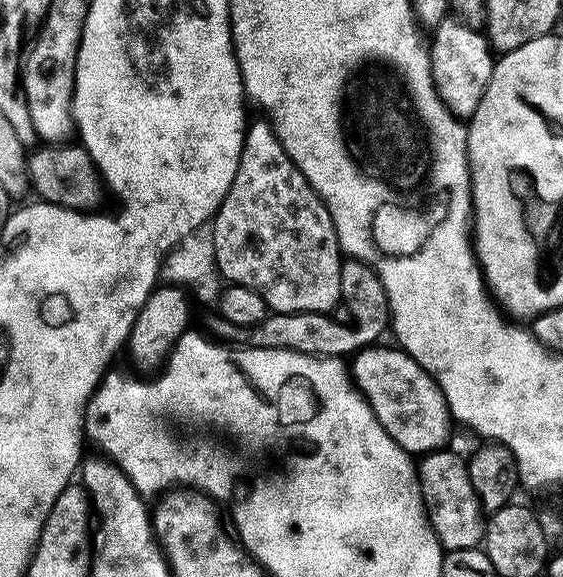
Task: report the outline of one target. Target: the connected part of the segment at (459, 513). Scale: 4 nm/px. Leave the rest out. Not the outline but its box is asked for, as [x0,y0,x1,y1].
[417,450,487,551]

